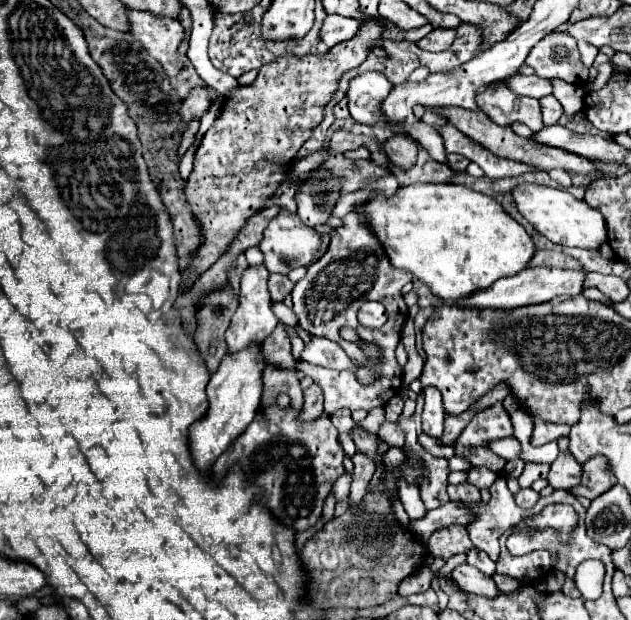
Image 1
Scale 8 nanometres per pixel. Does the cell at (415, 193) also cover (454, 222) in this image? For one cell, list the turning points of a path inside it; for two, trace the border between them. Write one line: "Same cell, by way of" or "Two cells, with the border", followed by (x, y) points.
Same cell, by way of (449, 219)

